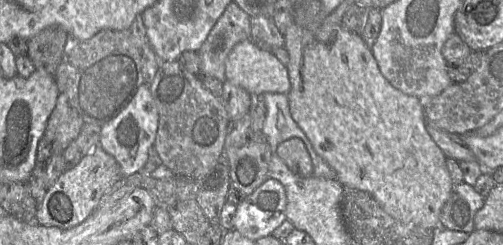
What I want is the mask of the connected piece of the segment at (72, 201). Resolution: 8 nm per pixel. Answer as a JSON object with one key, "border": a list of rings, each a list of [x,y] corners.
{"border":[[[100,146],[95,147],[77,165],[65,170],[48,188],[34,223],[60,229],[71,229],[80,225],[97,209],[104,194],[122,177],[116,160]]]}

